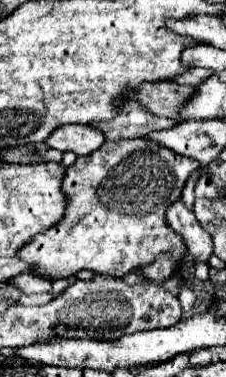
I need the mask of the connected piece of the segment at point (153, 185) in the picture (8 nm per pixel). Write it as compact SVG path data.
M137 138L137 140L105 142L103 148L95 150L89 156L77 158L75 164L67 168L67 176L63 180L63 192L69 200L63 220L55 228L37 234L29 244L25 244L19 250L17 258L35 264L33 272L39 272L51 280L75 276L75 272L79 270L91 270L97 274L121 278L135 268L151 264L163 252L171 252L171 258L181 260L185 254L185 244L181 236L177 240L177 232L167 224L165 212L175 200L181 198L185 182L199 168L201 168L199 162L187 156L175 156L175 152L167 152L167 148L155 144L155 140Z

